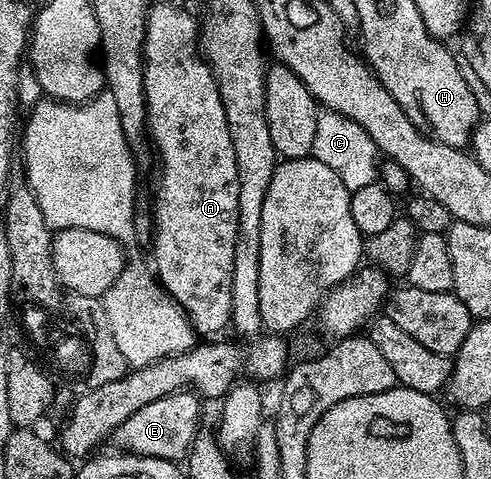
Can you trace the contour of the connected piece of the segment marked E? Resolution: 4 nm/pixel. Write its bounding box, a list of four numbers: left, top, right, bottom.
[112,391,202,461]

